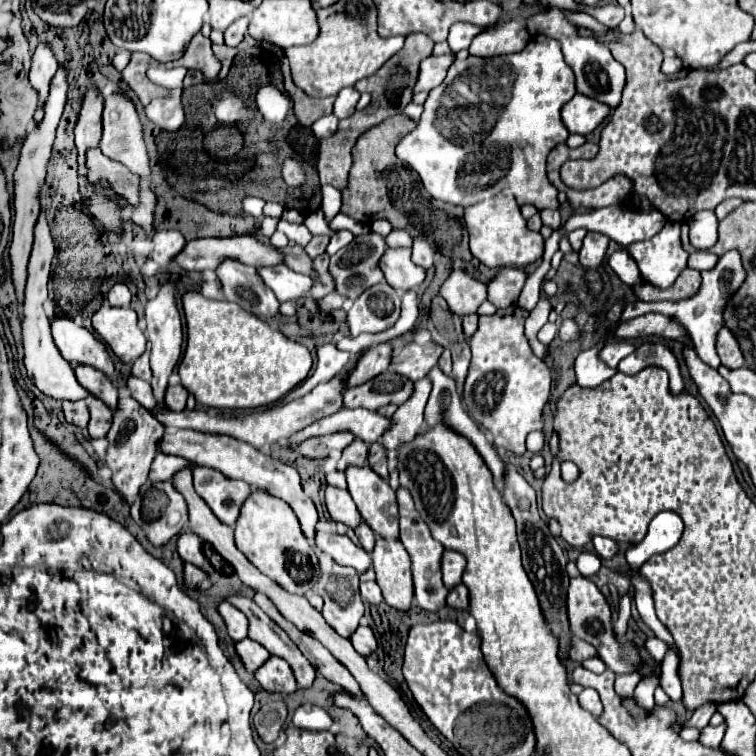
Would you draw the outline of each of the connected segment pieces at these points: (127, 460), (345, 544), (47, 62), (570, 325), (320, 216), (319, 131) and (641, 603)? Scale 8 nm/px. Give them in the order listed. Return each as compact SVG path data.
M125 387L123 391L119 391L119 405L117 405L117 409L113 411L113 427L111 427L111 431L107 433L109 447L107 447L105 463L107 463L107 467L109 467L111 473L113 473L111 479L113 479L115 489L117 489L129 503L135 501L135 497L139 495L141 485L147 481L151 461L153 461L155 453L159 451L159 449L157 449L157 441L163 437L163 433L165 433L165 427L163 427L145 407L139 407L139 403L135 403L135 401L127 395L127 387Z
M317 531L315 545L323 553L331 555L339 565L355 567L359 573L365 573L371 567L371 555L363 547L355 545L349 537L343 537L343 535L337 535L337 533Z
M39 43L35 53L33 53L33 63L31 63L31 71L29 71L31 85L35 87L35 91L39 95L37 111L33 115L35 125L39 125L43 115L45 115L43 109L45 109L45 101L49 97L49 85L51 85L51 79L53 79L55 71L57 71L57 59L55 59L53 51L45 43Z
M573 319L564 320L558 330L560 339L566 341L576 341L579 338L580 333L581 329Z
M320 208L317 209L317 211L314 211L310 213L308 216L306 216L304 220L304 225L308 228L308 230L313 236L328 235L329 237L331 237L331 235L335 233L334 230L330 229L325 224L324 214Z
M325 115L323 119L317 119L311 127L311 131L315 133L317 139L325 139L329 135L333 135L337 131L337 125L339 125L339 119L335 115Z
M632 578L631 582L634 586L633 597L635 597L637 611L639 611L641 619L643 619L643 621L645 621L645 623L655 631L655 635L657 635L661 641L669 643L671 649L679 655L679 649L677 649L677 645L675 645L671 633L669 633L669 631L659 623L659 619L657 619L657 615L655 615L655 607L653 607L653 593L649 583L644 578Z

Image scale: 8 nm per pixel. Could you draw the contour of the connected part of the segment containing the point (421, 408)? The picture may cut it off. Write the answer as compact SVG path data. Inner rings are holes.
M425 377L423 381L415 383L415 395L403 403L393 419L395 419L395 427L383 435L383 445L387 451L397 451L401 445L411 443L417 435L423 433L426 426L424 421L425 403L427 397L431 393L431 379Z

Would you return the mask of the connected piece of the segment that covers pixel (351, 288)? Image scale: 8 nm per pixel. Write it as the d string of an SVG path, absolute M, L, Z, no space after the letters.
M365 233L337 251L329 265L329 271L337 283L337 293L355 301L367 287L381 283L383 271L379 261L385 249L385 237L377 233Z

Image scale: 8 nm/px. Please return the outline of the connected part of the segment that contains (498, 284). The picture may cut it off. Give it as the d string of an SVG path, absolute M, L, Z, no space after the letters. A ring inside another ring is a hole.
M517 267L499 269L499 275L489 283L487 299L495 307L501 307L501 309L517 305L517 299L519 299L519 293L523 289L525 279L527 279L525 271L521 271Z

